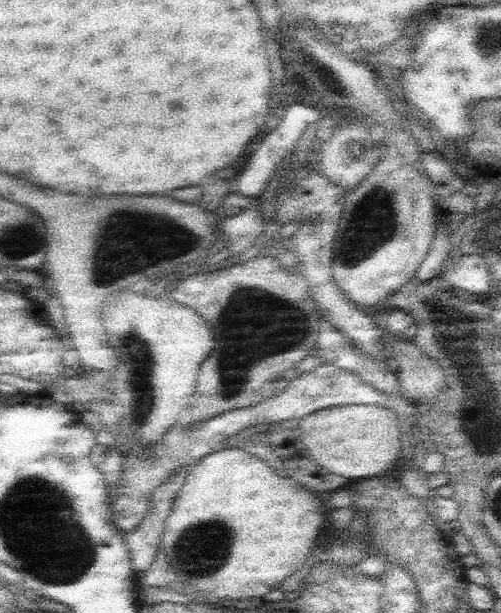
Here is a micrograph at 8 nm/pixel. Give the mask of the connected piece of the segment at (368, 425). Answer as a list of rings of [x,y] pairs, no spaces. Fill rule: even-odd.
[[[350,404],[319,409],[302,420],[301,430],[308,455],[321,468],[353,481],[394,472],[400,461],[400,417],[385,406]]]

